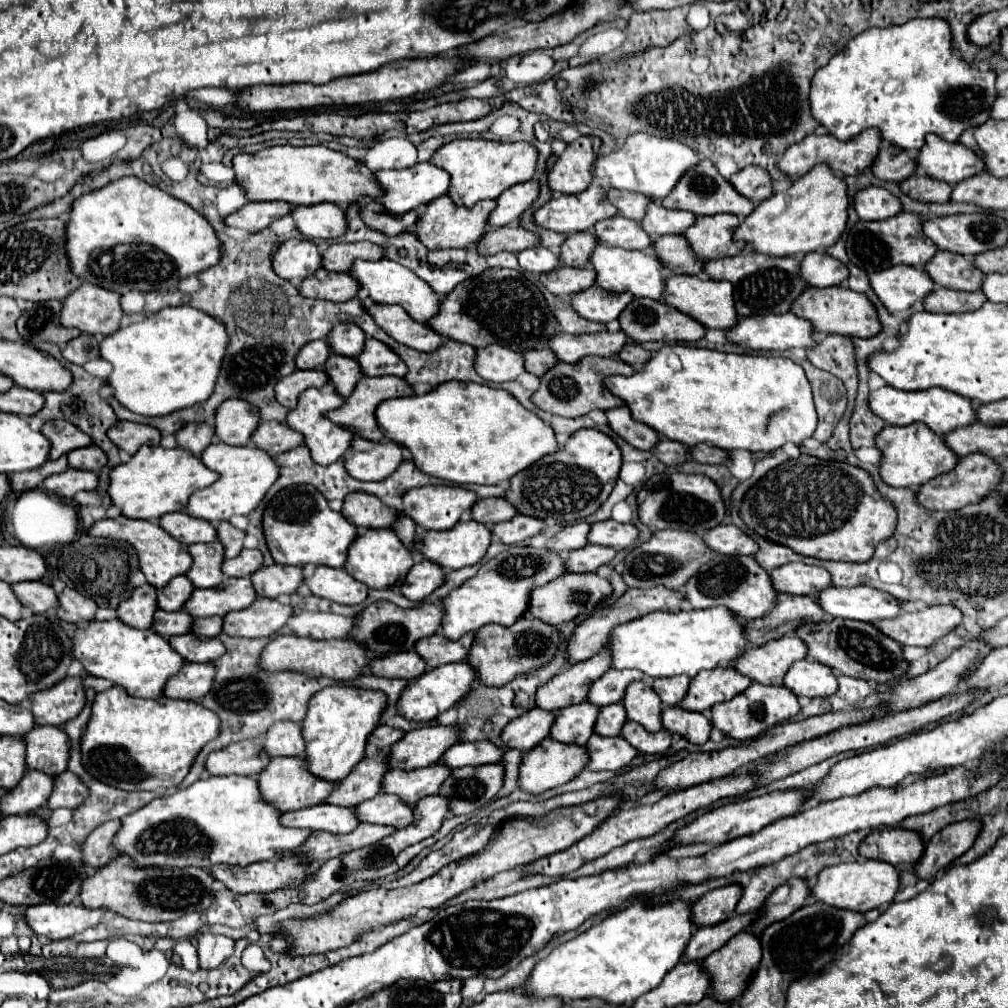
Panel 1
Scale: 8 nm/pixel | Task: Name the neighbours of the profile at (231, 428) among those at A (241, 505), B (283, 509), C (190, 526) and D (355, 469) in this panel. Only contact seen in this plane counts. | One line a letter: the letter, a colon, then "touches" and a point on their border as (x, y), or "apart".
A: touches (231, 445)
B: apart
C: apart
D: apart

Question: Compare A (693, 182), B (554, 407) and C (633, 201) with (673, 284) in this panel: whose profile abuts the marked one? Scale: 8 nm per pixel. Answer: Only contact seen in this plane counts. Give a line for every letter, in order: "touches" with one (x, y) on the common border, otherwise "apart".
A: apart
B: apart
C: apart

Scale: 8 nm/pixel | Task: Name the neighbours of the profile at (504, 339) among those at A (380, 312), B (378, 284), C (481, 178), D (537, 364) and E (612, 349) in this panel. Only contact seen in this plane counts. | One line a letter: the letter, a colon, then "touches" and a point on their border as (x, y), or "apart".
A: touches (433, 331)
B: touches (434, 311)
C: apart
D: touches (533, 349)
E: touches (551, 337)

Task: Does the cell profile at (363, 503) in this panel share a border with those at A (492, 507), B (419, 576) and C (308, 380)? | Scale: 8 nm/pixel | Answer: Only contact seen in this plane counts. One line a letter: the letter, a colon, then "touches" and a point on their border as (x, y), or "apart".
A: apart
B: apart
C: apart

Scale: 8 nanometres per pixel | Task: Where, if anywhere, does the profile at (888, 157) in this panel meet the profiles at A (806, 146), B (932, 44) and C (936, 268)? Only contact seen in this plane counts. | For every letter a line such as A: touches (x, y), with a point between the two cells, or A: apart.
A: touches (875, 154)
B: touches (894, 145)
C: apart

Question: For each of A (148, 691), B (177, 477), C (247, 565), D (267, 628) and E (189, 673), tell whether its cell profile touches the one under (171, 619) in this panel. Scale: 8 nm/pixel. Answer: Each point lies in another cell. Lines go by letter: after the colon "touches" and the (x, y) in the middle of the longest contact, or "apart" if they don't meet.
A: touches (158, 633)
B: apart
C: apart
D: apart
E: apart

